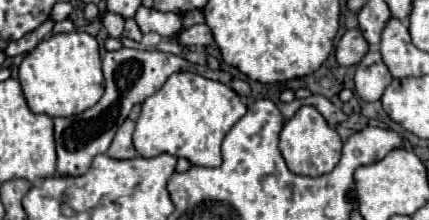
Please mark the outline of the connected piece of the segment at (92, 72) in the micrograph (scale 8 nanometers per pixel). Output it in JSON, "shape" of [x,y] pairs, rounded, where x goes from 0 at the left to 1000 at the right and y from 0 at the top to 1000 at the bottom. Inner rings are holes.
{"shape":[[[133,150],[86,195],[44,295],[44,377],[77,514],[161,532],[217,486],[240,432],[240,323],[226,177],[207,150]]]}

